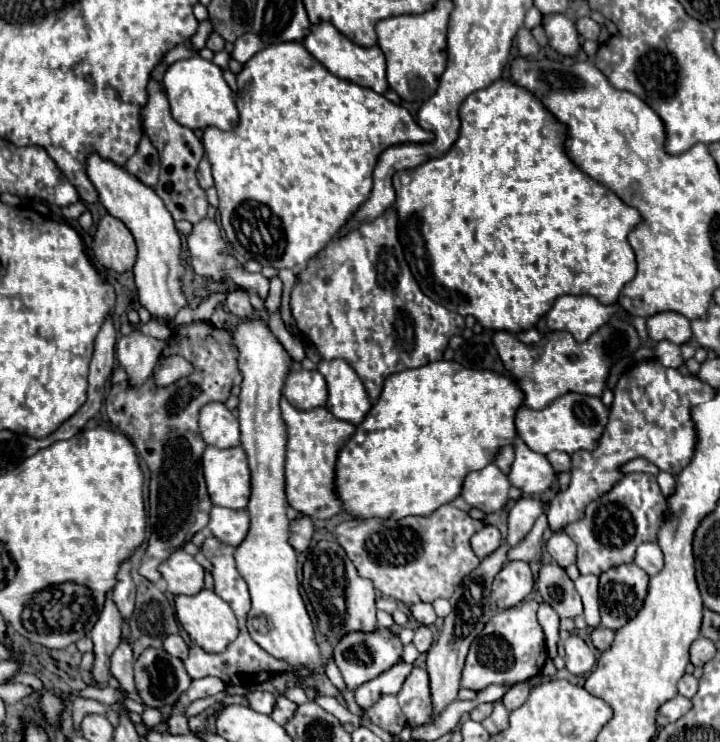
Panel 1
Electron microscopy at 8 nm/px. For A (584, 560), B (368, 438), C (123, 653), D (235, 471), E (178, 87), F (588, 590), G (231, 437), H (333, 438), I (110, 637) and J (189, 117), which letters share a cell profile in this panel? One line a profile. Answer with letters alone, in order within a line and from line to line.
A
B
C
D
E J
F
G
H
I

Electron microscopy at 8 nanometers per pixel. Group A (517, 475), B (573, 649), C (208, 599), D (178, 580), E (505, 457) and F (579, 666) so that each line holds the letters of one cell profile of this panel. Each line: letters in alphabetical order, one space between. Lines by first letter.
A
B F
C
D
E

